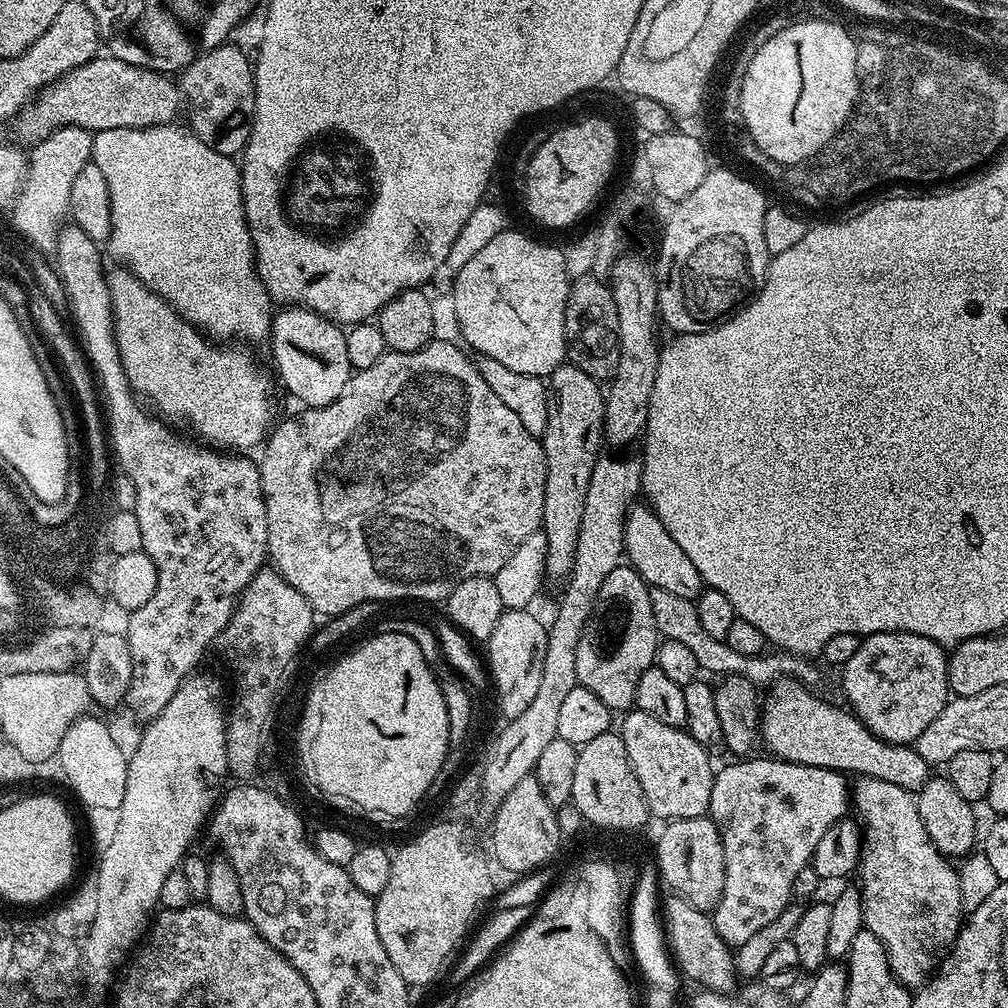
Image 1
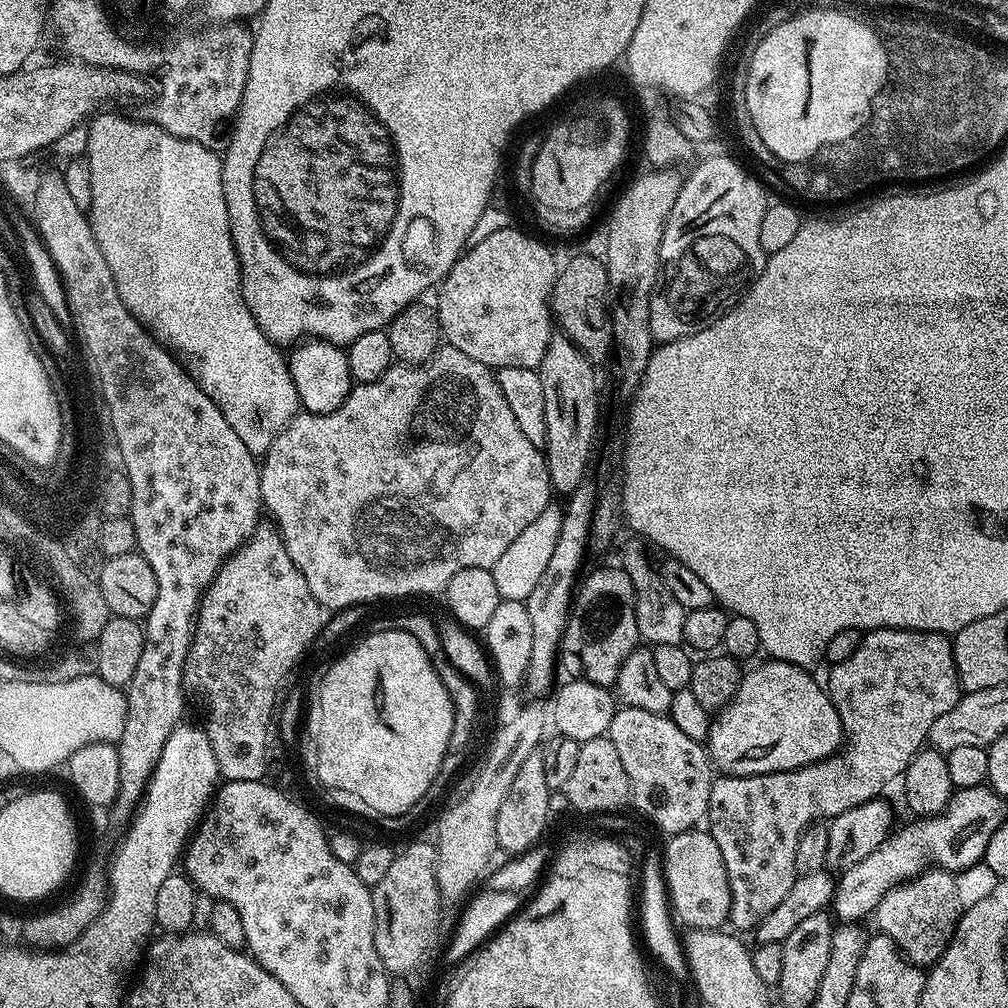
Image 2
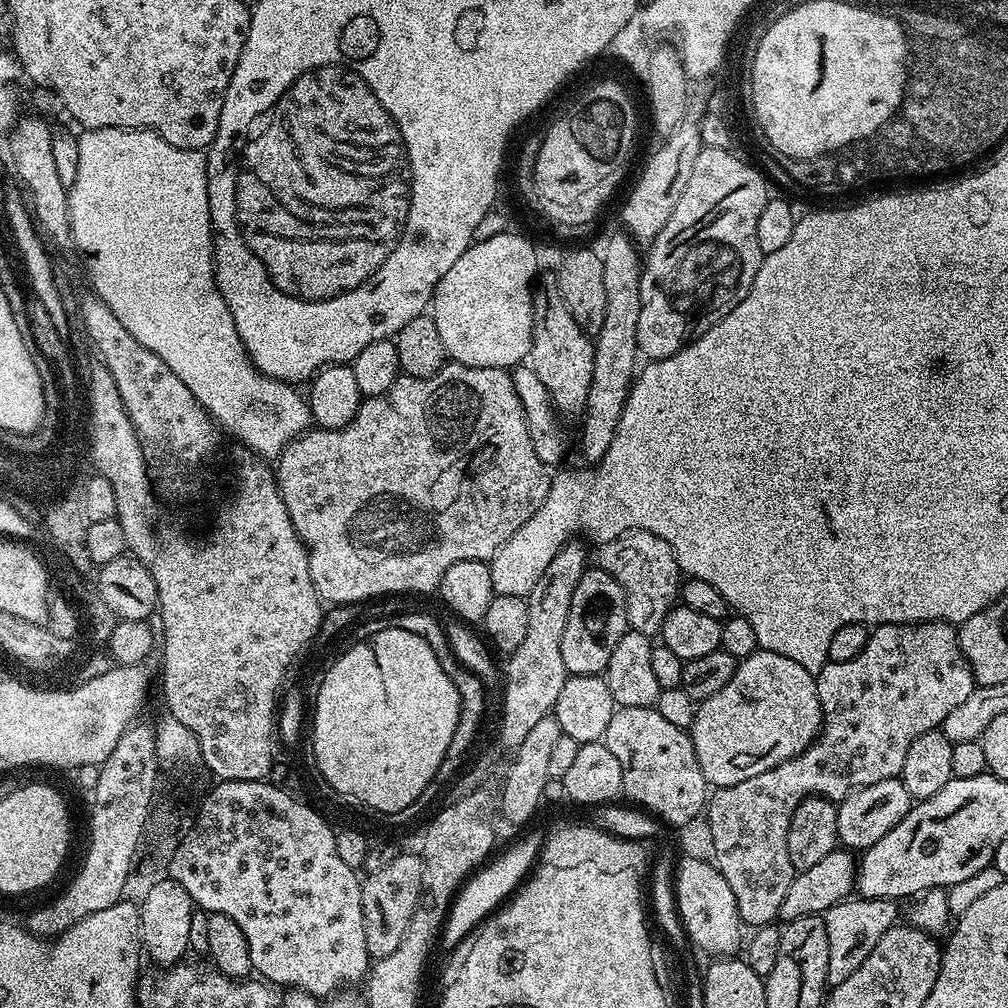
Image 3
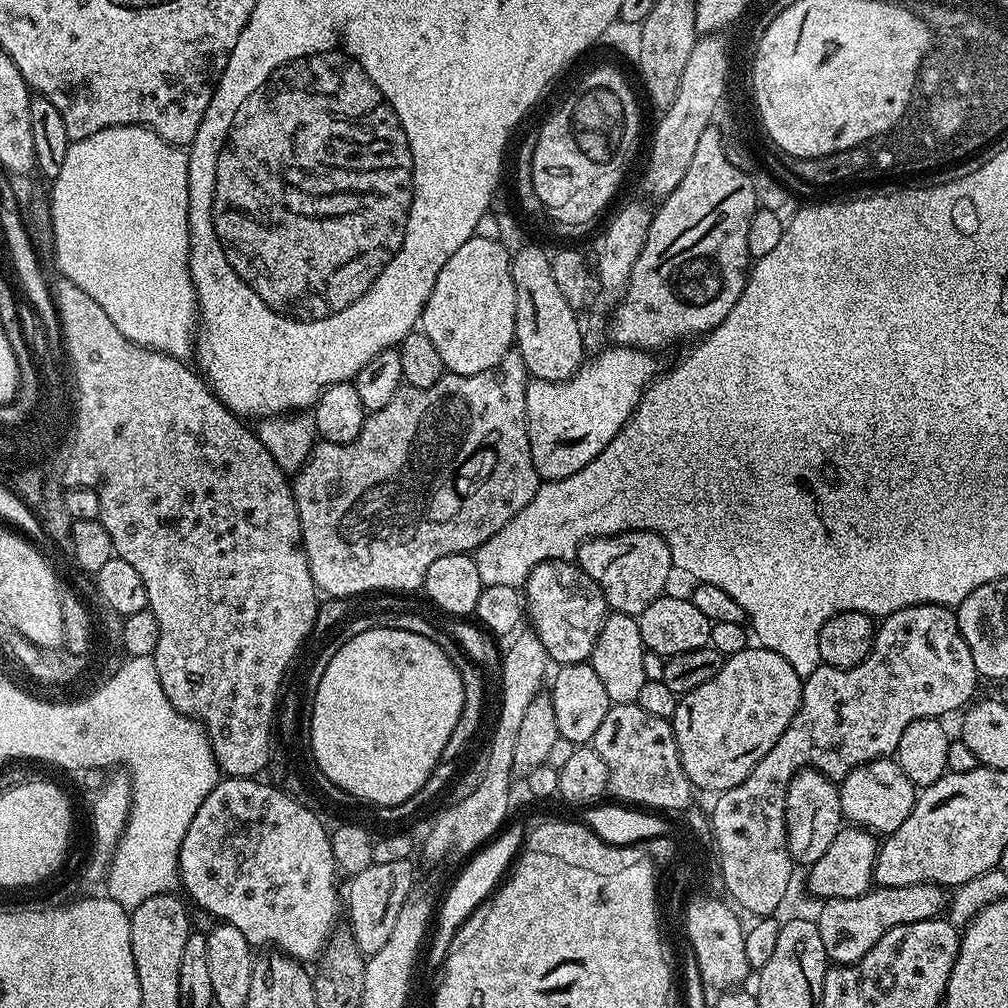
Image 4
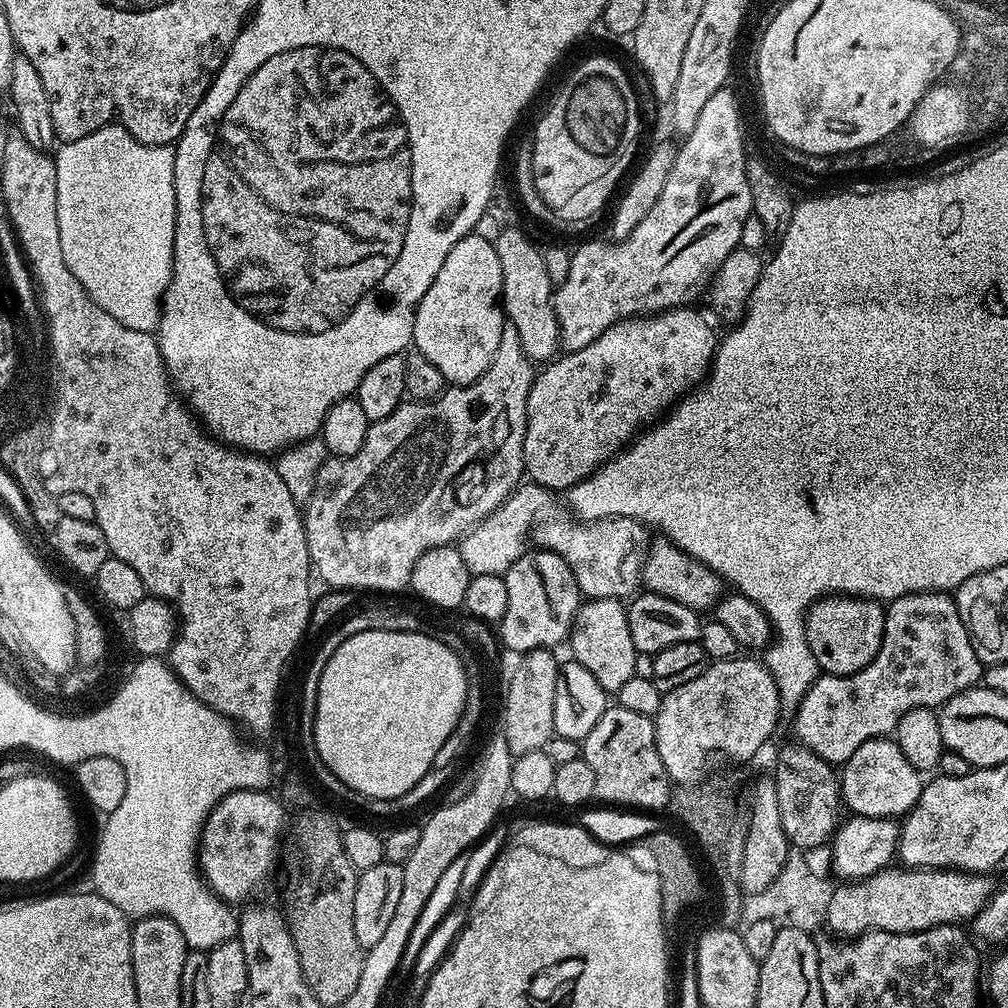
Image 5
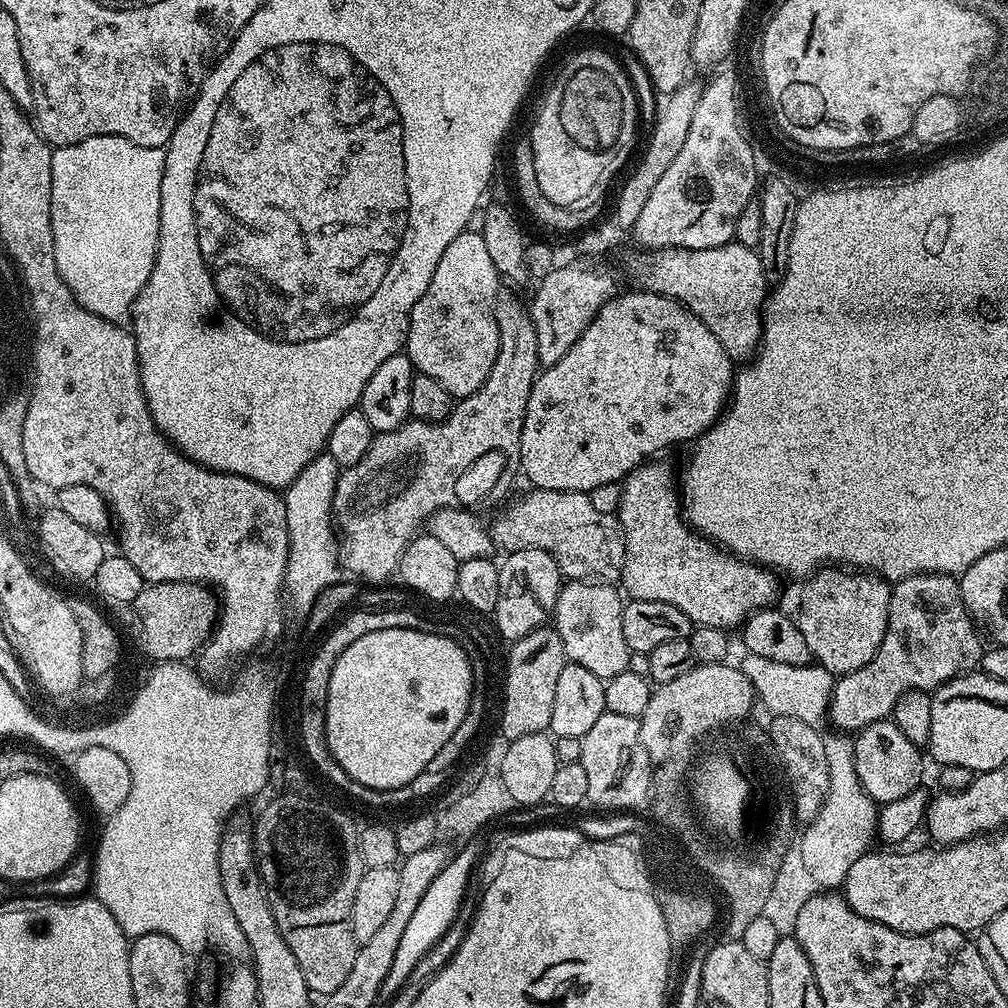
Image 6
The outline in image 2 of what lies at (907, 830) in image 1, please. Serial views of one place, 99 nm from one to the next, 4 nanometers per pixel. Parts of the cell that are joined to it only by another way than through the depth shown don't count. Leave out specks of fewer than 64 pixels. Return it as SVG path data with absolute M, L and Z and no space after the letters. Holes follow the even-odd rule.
M932 866L913 880L895 884L878 902L874 921L880 927L877 929L896 943L911 964L931 966L952 941L961 911L955 875Z

